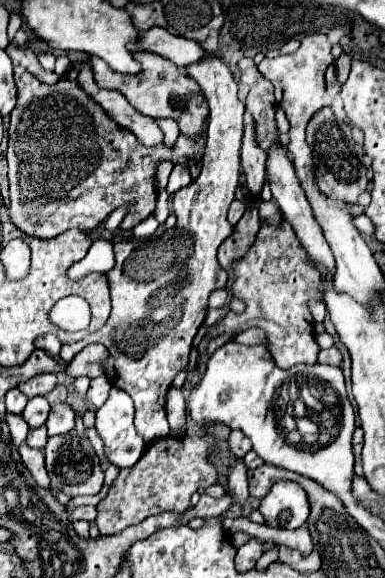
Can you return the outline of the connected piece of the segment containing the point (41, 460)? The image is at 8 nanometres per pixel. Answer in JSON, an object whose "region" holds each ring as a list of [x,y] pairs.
{"region":[[[21,444],[19,452],[21,452],[23,464],[25,464],[27,470],[31,472],[31,476],[35,478],[37,486],[41,486],[41,488],[45,488],[45,490],[51,490],[51,486],[49,486],[49,476],[47,476],[47,470],[45,470],[45,454],[43,454],[43,450],[33,450],[33,448]]]}

